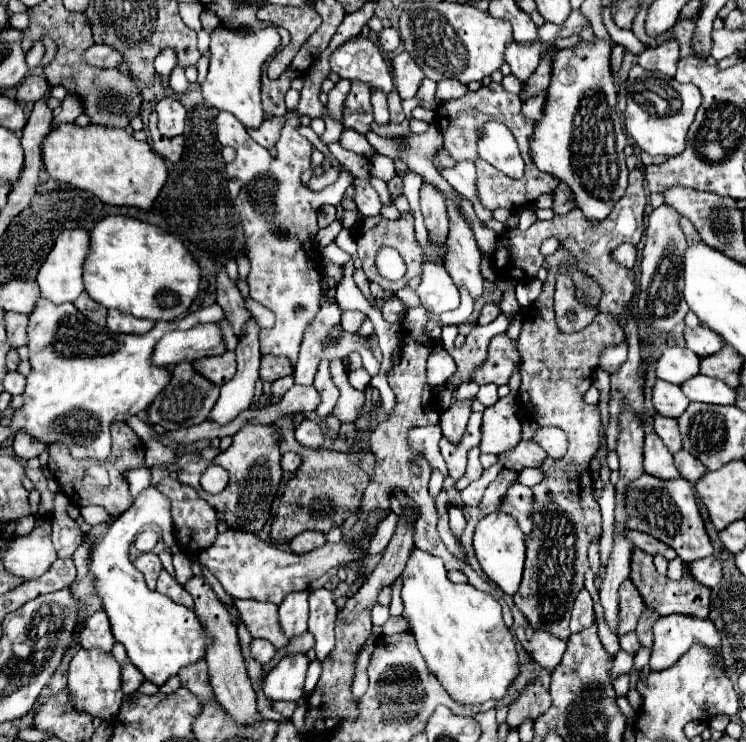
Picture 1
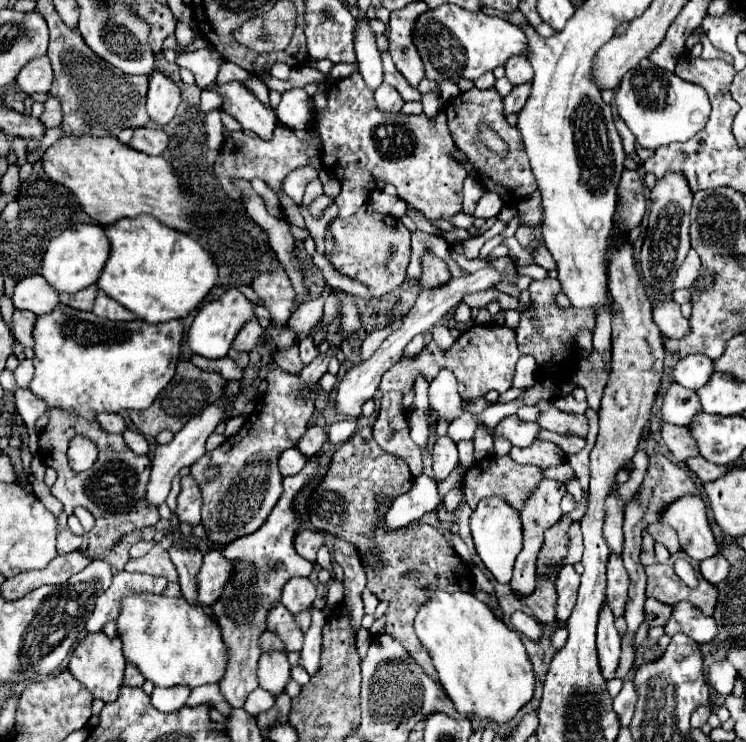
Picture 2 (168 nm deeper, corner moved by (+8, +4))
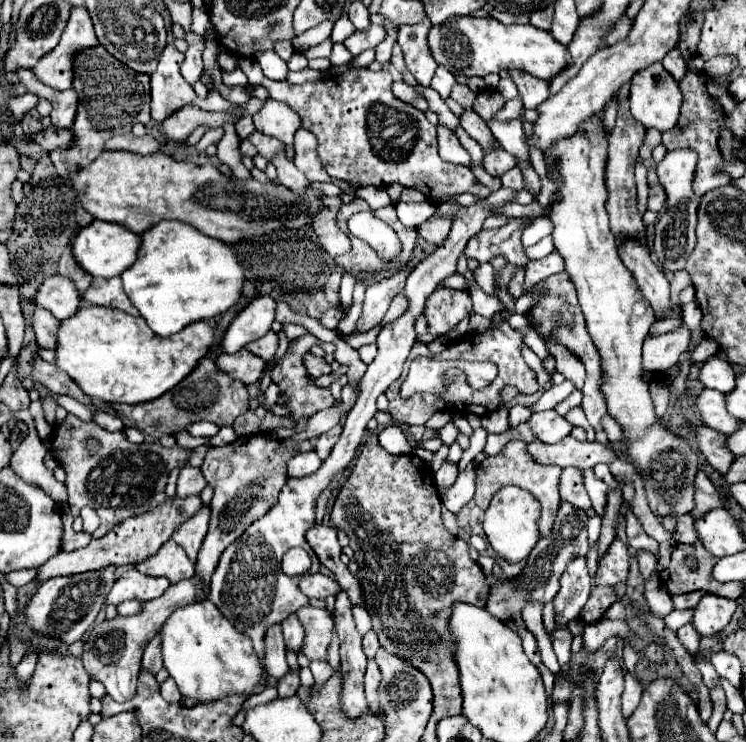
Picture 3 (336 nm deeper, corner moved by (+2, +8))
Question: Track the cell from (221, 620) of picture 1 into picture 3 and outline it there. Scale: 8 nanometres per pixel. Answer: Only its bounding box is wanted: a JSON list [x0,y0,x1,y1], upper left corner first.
[171,507,210,563]

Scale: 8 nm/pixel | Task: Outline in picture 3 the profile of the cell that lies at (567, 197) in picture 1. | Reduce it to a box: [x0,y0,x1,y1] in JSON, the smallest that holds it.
[464,217,534,265]

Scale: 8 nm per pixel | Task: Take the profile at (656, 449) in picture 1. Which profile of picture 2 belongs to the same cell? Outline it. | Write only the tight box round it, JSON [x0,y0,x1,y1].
[618,455,700,679]

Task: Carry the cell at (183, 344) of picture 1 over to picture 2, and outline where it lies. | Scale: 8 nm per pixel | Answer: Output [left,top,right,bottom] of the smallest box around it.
[186,289,254,359]

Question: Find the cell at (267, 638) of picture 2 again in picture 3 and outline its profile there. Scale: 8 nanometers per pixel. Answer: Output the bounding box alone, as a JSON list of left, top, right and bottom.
[282,615,302,651]

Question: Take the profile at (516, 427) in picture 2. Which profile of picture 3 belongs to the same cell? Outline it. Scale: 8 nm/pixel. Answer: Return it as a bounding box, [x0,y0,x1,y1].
[528,409,572,443]

